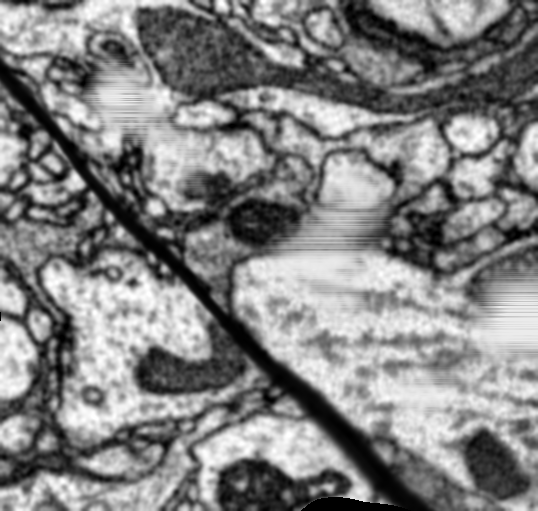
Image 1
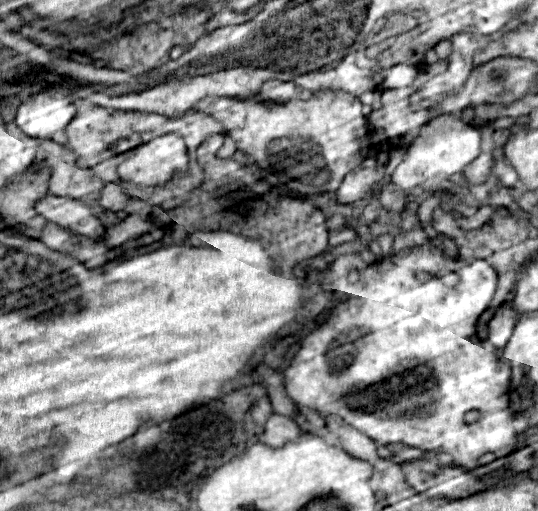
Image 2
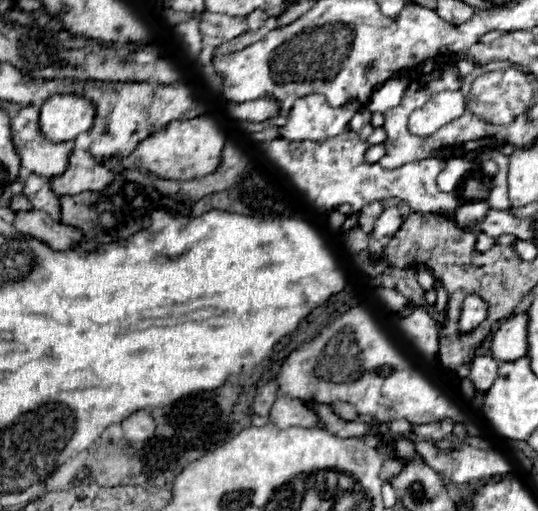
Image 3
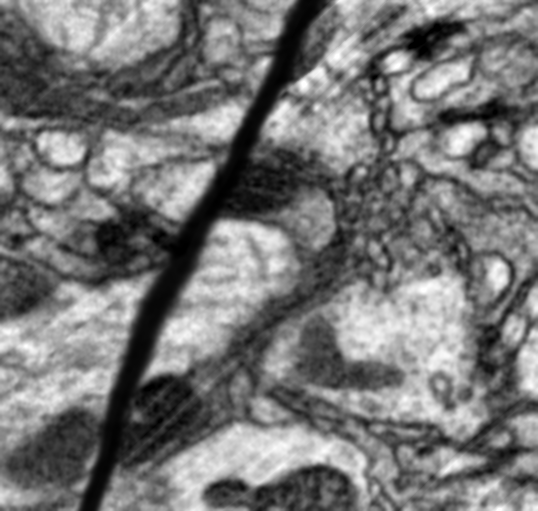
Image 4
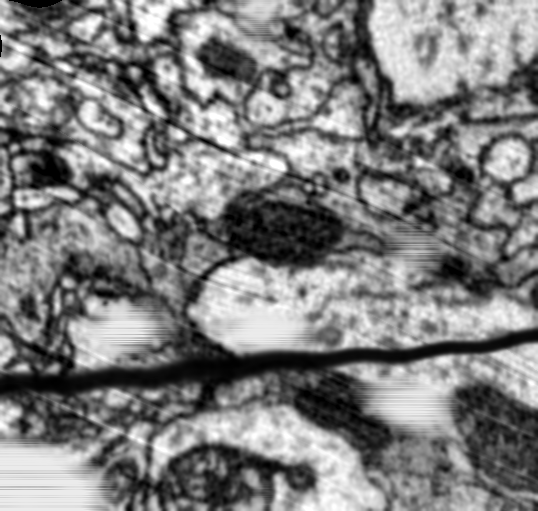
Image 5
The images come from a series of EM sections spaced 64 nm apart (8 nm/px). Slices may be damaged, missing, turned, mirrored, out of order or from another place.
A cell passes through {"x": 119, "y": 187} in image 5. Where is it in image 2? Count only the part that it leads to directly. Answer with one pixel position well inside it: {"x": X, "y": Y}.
{"x": 392, "y": 198}

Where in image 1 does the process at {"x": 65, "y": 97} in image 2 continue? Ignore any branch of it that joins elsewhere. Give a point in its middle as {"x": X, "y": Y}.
{"x": 469, "y": 133}

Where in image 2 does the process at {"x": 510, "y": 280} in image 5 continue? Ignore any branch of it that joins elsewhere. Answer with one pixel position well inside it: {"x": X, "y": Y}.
{"x": 94, "y": 254}

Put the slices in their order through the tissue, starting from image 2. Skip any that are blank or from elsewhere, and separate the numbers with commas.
2, 1, 4, 3, 5

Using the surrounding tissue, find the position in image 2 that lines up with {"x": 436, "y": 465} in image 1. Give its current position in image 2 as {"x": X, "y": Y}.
{"x": 95, "y": 454}

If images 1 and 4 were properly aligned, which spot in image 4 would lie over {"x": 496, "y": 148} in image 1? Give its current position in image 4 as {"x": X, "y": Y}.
{"x": 39, "y": 159}

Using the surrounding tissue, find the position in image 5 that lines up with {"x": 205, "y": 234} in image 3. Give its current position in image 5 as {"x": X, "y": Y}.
{"x": 367, "y": 271}

